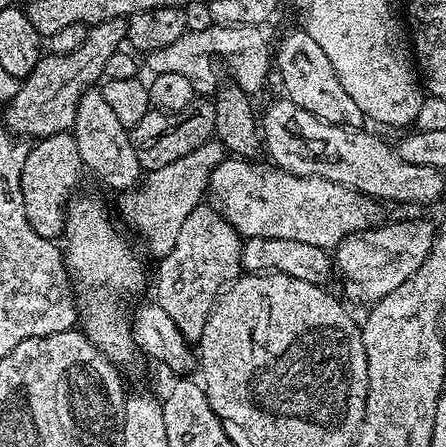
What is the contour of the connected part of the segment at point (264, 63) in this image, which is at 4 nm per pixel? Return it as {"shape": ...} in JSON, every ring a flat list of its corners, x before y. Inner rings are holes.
{"shape":[[211,24,208,30,196,30,183,34,172,42,172,46,164,46,164,50,156,50,145,57,144,64,154,74,184,74,194,83,195,89,207,88,210,94,217,93,226,79,226,71,234,72,236,84,243,91,255,94,261,90,272,76,272,44,265,27,257,24]]}

